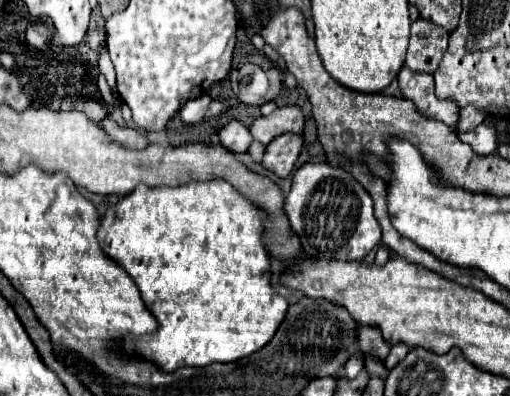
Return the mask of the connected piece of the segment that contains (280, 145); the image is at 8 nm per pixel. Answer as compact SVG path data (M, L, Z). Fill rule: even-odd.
M284 133L266 145L262 165L276 173L278 177L288 177L302 149L302 137L294 133Z

